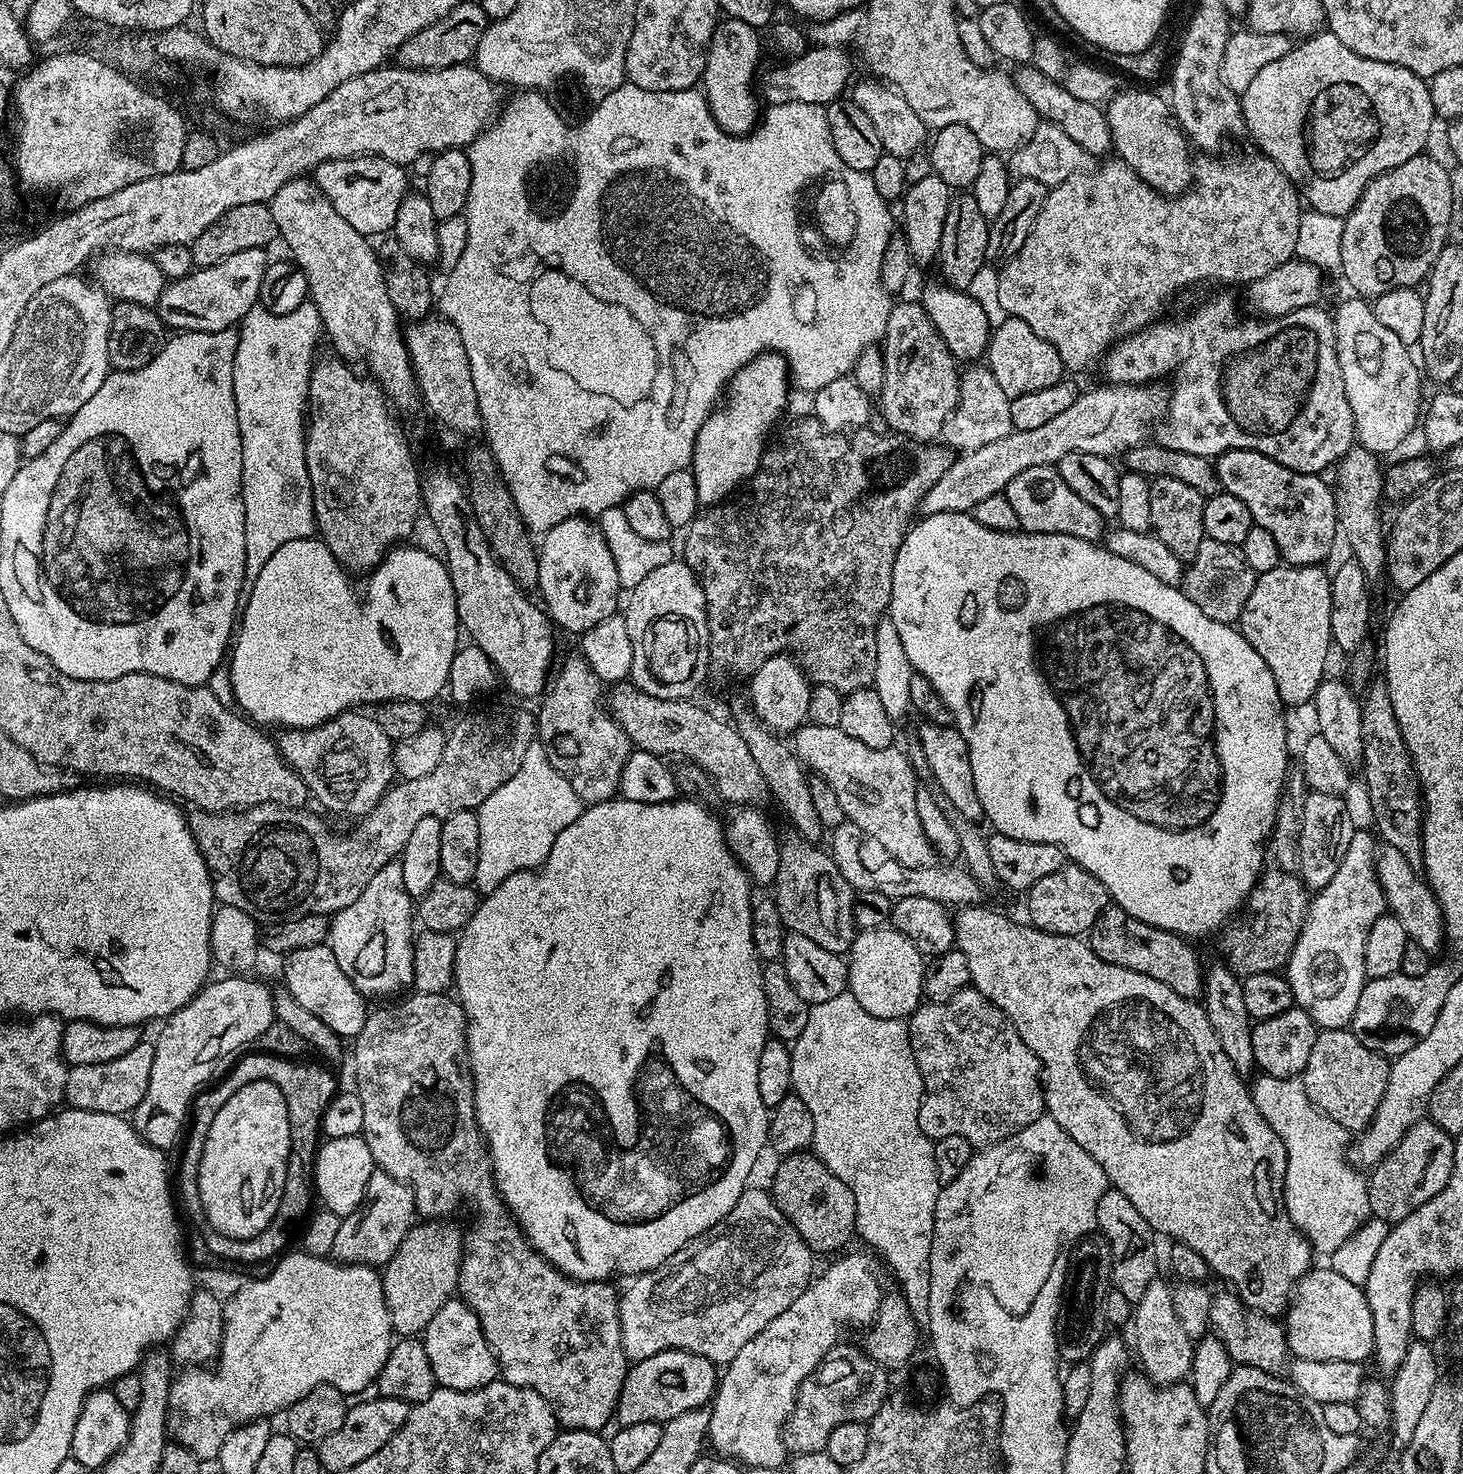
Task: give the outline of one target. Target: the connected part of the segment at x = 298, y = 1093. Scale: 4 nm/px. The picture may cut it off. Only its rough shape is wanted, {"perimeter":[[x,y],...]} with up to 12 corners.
{"perimeter":[[259,1050],[197,1095],[180,1188],[205,1223],[198,1166],[214,1114],[242,1086],[274,1082],[288,1113],[319,1118],[338,1091],[331,1070]]}

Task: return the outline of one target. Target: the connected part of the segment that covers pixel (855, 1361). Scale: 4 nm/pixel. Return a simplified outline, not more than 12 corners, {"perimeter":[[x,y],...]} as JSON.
{"perimeter":[[835,1344],[800,1383],[789,1453],[824,1451],[834,1426],[872,1420],[889,1373]]}

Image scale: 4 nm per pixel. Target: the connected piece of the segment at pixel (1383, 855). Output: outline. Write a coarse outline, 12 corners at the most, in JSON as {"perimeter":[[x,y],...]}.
{"perimeter":[[1394,846],[1375,853],[1387,911],[1436,954],[1444,918],[1427,879]]}

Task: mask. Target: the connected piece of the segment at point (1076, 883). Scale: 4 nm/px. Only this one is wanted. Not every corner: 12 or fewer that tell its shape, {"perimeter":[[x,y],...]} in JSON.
{"perimeter":[[1065,863],[1027,889],[1033,928],[1083,937],[1108,888]]}

